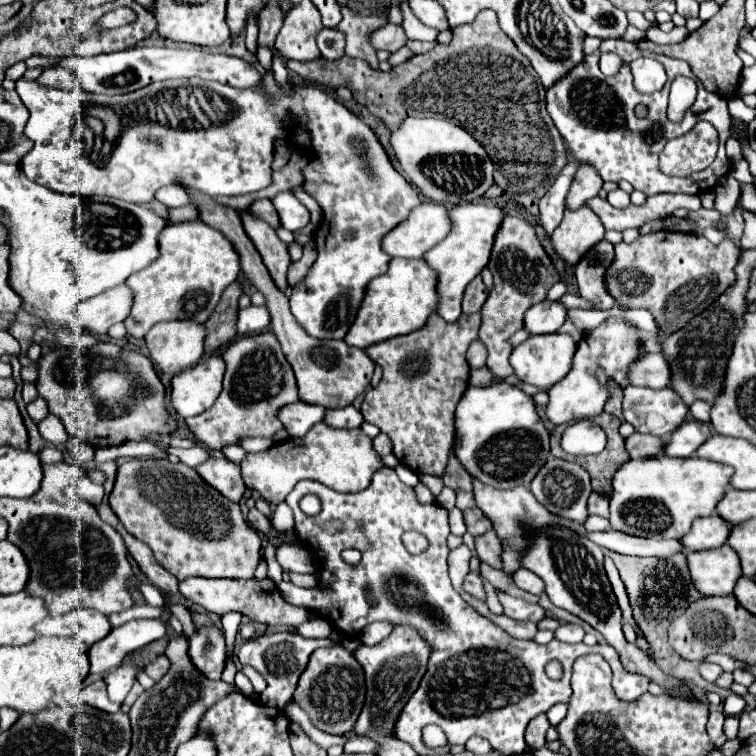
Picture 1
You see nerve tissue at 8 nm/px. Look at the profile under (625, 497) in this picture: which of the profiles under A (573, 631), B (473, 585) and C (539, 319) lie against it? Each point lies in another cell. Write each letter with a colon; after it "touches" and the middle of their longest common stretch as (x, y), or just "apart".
A: apart
B: apart
C: apart

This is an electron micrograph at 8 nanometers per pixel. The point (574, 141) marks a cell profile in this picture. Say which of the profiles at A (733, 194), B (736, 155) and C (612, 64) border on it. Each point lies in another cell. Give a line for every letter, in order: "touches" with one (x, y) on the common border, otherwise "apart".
A: touches (718, 180)
B: touches (725, 150)
C: touches (616, 55)

